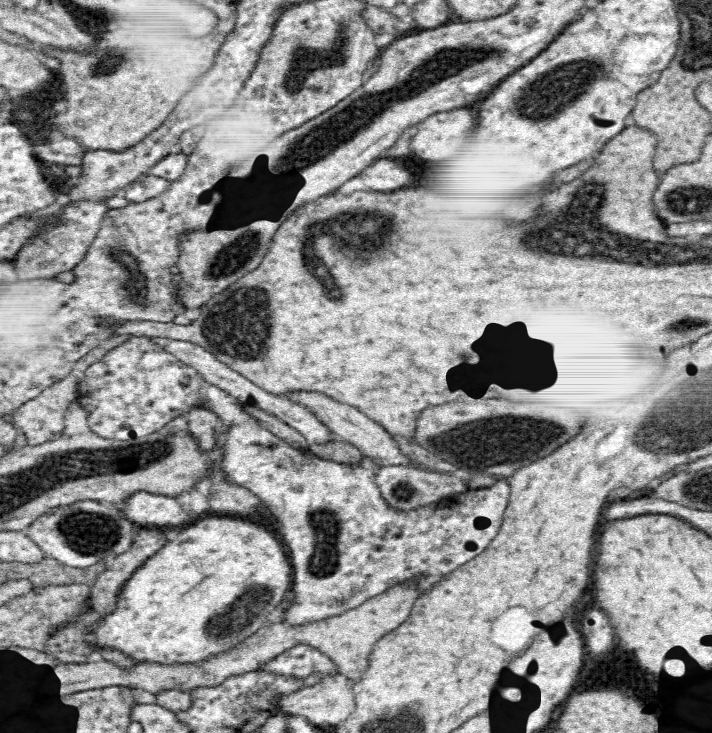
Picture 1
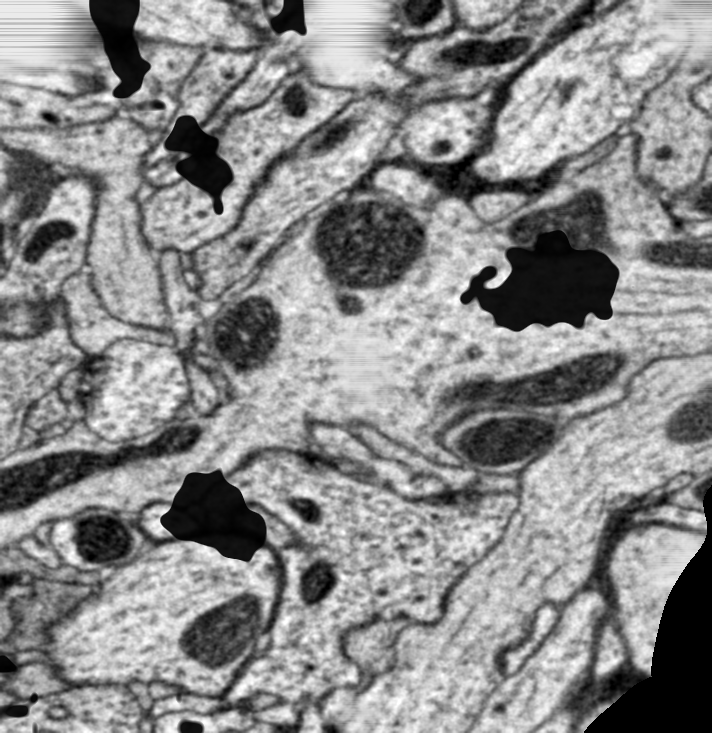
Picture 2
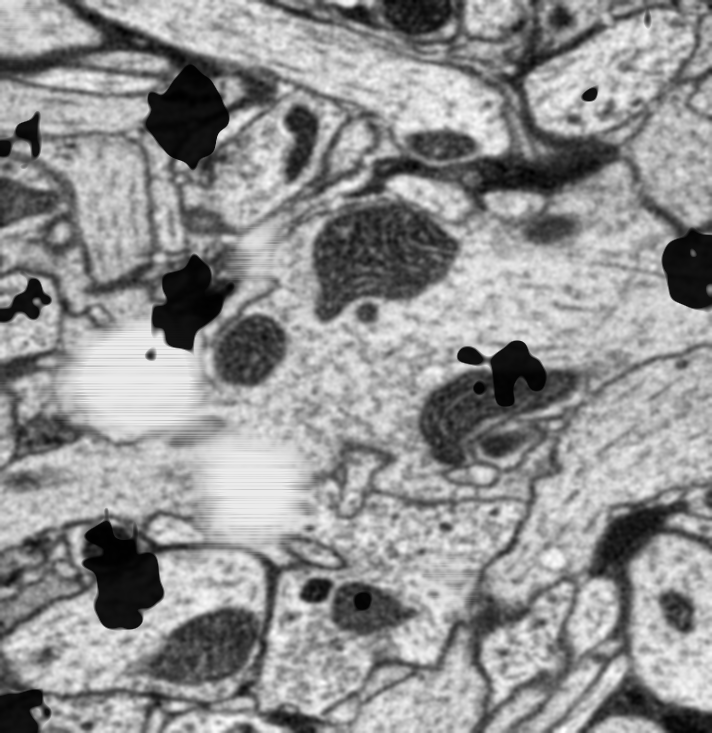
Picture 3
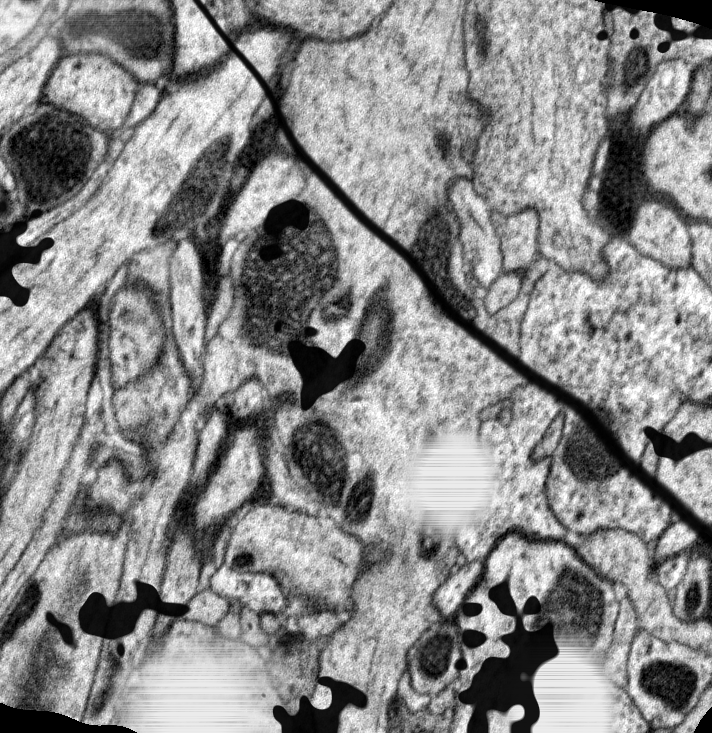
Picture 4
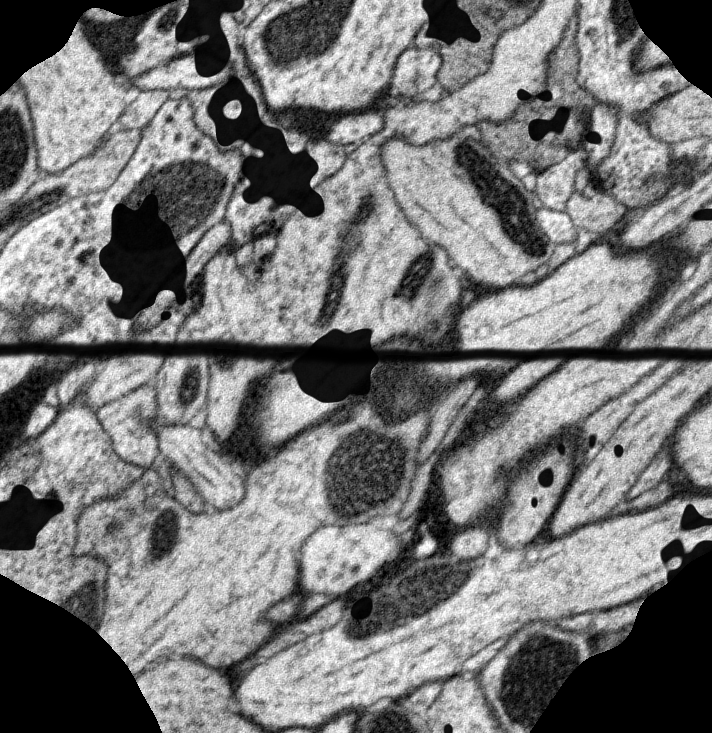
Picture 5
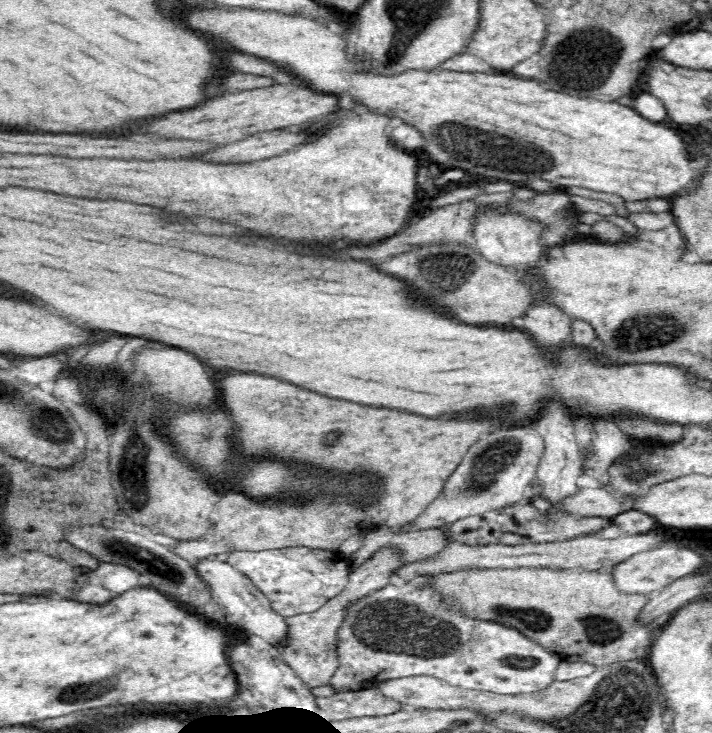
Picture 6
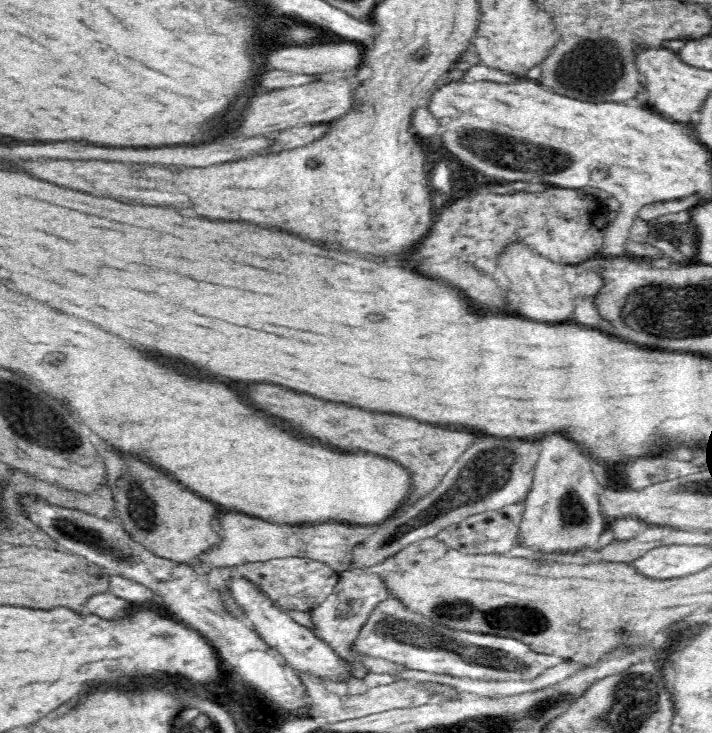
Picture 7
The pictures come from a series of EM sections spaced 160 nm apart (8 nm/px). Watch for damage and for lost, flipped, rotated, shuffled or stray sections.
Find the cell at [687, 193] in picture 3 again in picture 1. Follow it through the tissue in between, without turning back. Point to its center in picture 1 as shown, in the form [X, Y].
[711, 35]

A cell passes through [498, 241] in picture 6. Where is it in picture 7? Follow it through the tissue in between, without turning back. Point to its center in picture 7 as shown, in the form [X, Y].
[539, 291]

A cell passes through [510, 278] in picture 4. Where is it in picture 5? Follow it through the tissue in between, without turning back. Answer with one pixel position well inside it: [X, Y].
[118, 377]

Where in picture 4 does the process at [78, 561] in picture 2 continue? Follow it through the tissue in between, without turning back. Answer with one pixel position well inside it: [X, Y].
[434, 659]

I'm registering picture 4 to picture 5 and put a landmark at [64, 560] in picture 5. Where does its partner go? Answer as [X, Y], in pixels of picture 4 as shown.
[518, 60]

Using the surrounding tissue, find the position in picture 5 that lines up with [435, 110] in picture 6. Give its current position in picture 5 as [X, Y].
[458, 607]

